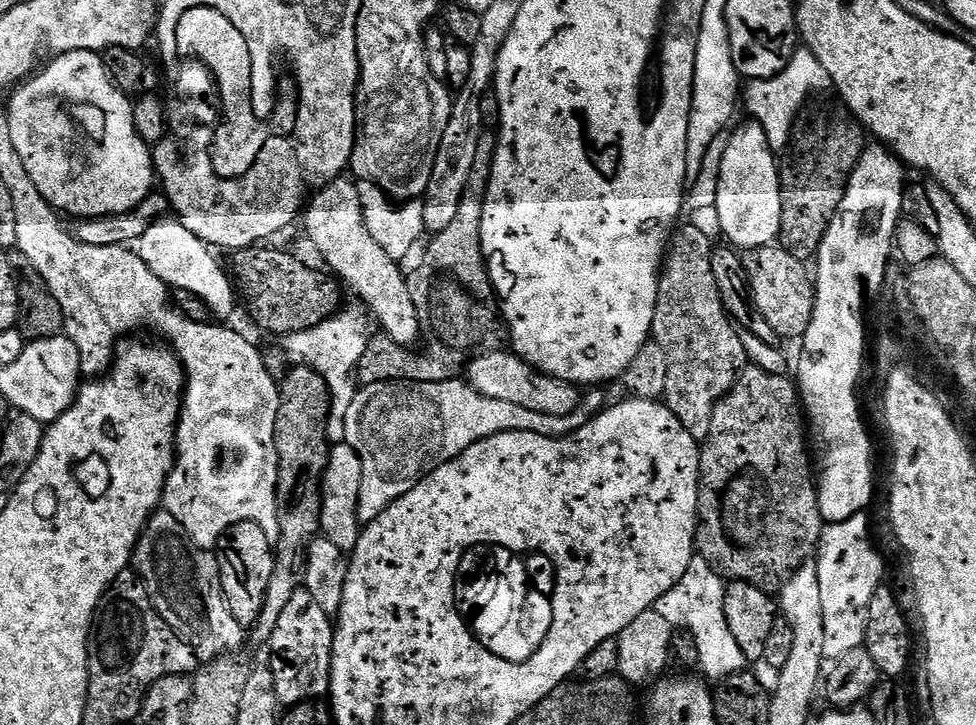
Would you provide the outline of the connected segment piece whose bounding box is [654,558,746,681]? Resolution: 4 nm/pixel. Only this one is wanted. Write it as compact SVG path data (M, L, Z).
M694 558L684 577L656 603L654 609L655 615L672 630L679 630L692 636L694 646L700 655L699 671L704 671L703 675L709 681L724 680L746 664L744 655L734 642L734 636L730 634L730 626L726 626L725 591L725 581L712 571L712 567L706 561Z

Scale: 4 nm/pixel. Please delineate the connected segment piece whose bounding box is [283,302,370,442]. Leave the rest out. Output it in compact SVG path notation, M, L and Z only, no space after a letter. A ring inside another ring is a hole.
M352 302L349 308L343 308L341 307L318 326L307 328L304 332L296 332L283 341L293 365L312 368L328 383L328 391L332 398L332 409L328 415L328 438L332 442L344 439L346 410L358 391L354 373L360 367L360 359L364 356L370 339L368 328L364 325L365 309L356 302Z

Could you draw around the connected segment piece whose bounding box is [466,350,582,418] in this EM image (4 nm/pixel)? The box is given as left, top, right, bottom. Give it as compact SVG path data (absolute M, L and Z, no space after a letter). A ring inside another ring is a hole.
M488 350L477 355L467 365L466 383L473 392L483 396L486 401L496 401L508 404L511 408L521 408L539 416L569 416L581 407L582 396L573 385L561 380L554 380L549 376L537 374L524 360L505 350Z

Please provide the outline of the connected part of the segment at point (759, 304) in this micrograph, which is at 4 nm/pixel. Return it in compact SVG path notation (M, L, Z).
M776 244L749 248L743 256L744 276L748 279L748 292L752 295L757 314L774 335L784 340L799 341L814 310L815 290L809 265Z

